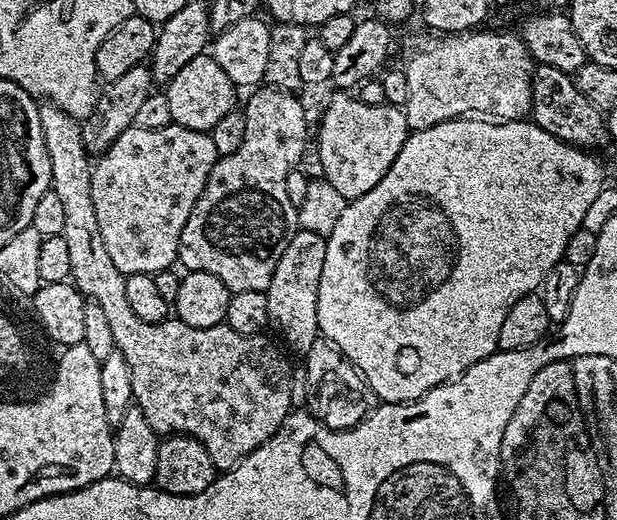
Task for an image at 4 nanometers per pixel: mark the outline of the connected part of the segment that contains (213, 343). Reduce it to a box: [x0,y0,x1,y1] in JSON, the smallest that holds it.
[39,104,293,471]

